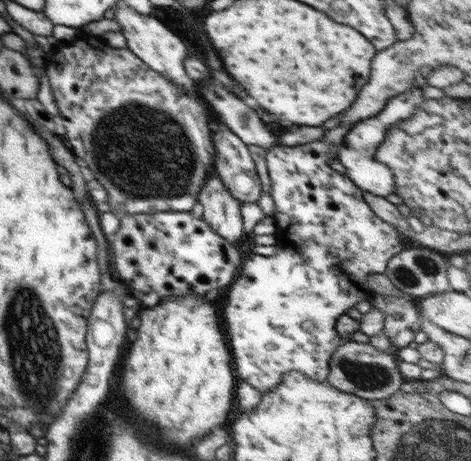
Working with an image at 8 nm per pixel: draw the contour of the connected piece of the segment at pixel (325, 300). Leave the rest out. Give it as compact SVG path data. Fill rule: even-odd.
M326 140L312 142L312 144L302 144L302 146L274 146L272 150L268 150L265 158L272 184L270 194L272 195L274 205L276 205L276 214L274 215L275 224L277 225L276 235L278 236L276 244L277 253L266 257L253 252L247 260L244 260L239 276L230 284L232 288L226 286L228 294L226 294L226 300L222 304L222 312L220 312L222 318L224 318L222 320L224 322L224 332L226 332L228 340L230 340L230 348L232 348L232 354L234 354L234 368L236 368L238 381L244 381L252 385L252 387L258 389L262 394L272 390L276 384L280 383L282 375L292 370L300 371L320 382L327 382L326 377L330 373L332 353L342 343L340 335L338 335L335 329L338 318L342 314L346 314L349 308L360 304L362 301L371 302L372 298L374 298L374 293L369 289L368 282L366 282L368 275L384 273L390 258L396 256L404 248L400 232L394 226L383 222L374 214L372 208L368 206L368 202L364 200L363 190L357 187L346 174L340 174L328 164L331 158L338 158L338 148L336 146L326 144ZM305 320L312 322L314 330L304 330L302 325Z

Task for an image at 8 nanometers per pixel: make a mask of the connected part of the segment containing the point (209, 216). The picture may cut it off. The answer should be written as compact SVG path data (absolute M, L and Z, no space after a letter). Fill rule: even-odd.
M212 172L206 183L202 185L198 202L202 204L203 220L218 235L231 243L238 241L244 235L240 210L242 202L232 197L216 172Z

